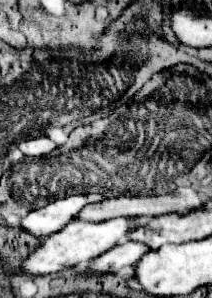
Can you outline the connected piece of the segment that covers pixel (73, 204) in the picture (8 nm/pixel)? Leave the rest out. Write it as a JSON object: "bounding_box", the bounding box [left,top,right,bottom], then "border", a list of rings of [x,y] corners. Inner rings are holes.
{"bounding_box":[21,195,103,239],"border":[[[69,195],[65,199],[53,201],[43,209],[31,211],[21,221],[21,229],[37,239],[43,239],[61,227],[65,227],[87,203],[101,201],[103,195]]]}

